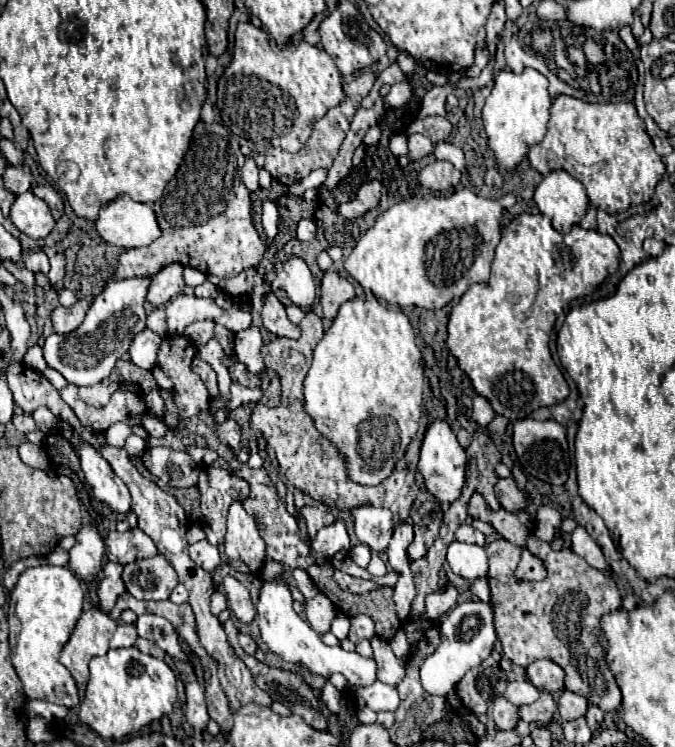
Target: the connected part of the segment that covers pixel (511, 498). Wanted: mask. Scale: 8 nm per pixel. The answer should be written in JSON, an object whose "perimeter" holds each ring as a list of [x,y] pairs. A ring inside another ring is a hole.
{"perimeter":[[[513,477],[499,479],[495,485],[495,495],[497,495],[501,507],[505,507],[505,509],[523,509],[525,507],[525,493],[521,493],[515,487]]]}

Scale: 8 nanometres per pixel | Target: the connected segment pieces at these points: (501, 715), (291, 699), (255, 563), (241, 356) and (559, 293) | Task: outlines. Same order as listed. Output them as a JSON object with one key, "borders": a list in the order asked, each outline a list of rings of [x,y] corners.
{"borders":[[[[497,695],[493,699],[493,719],[499,729],[513,729],[519,721],[517,707],[511,701],[507,701],[503,695]]],[[[229,619],[229,621],[225,621],[225,623],[223,623],[223,627],[225,627],[225,633],[227,633],[227,639],[229,639],[231,647],[235,649],[237,657],[239,657],[239,659],[243,659],[243,663],[251,669],[251,673],[253,673],[253,677],[255,677],[255,681],[257,681],[257,685],[261,685],[261,689],[265,689],[265,691],[271,695],[271,699],[273,699],[273,701],[281,701],[281,703],[283,703],[285,707],[289,707],[293,713],[301,715],[301,717],[303,717],[303,719],[305,719],[313,729],[325,731],[325,729],[327,729],[327,719],[325,719],[325,715],[321,713],[319,699],[315,697],[313,689],[305,683],[305,679],[303,679],[299,673],[283,671],[283,669],[273,669],[273,667],[267,667],[265,663],[259,663],[255,657],[247,655],[247,653],[239,647],[239,643],[237,643],[237,627],[235,627],[235,623]]],[[[233,501],[227,515],[225,553],[231,567],[243,573],[255,573],[265,561],[265,541],[255,519],[243,509],[241,501]]],[[[255,325],[235,333],[235,355],[241,363],[245,363],[245,367],[251,373],[263,371],[263,361],[261,361],[261,355],[259,355],[261,345],[263,345],[261,331]]],[[[521,213],[515,217],[501,235],[491,263],[491,277],[487,283],[473,283],[467,293],[453,305],[447,323],[447,347],[457,359],[459,367],[471,379],[477,395],[485,397],[497,415],[509,421],[529,417],[539,407],[551,407],[569,395],[563,373],[549,353],[549,331],[557,315],[577,297],[591,295],[607,275],[615,273],[619,265],[617,243],[603,233],[587,231],[575,225],[569,235],[561,235],[551,227],[549,217],[537,213]]]]}

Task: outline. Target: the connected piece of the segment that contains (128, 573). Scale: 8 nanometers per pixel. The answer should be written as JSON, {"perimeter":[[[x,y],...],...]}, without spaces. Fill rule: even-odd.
{"perimeter":[[[161,553],[123,565],[121,577],[135,599],[169,599],[171,589],[179,583],[175,569]]]}

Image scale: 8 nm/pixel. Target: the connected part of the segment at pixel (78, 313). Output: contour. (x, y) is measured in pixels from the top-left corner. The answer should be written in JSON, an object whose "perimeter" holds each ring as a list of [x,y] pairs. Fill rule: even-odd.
{"perimeter":[[[91,295],[79,299],[75,305],[71,307],[57,307],[53,313],[51,313],[51,319],[53,319],[53,327],[57,333],[71,333],[73,329],[77,329],[81,323],[83,323],[83,317],[87,313],[91,305]]]}

